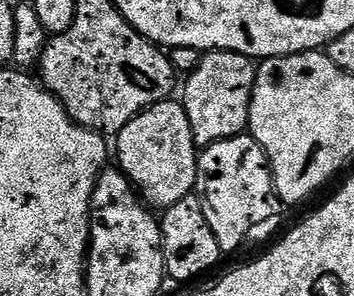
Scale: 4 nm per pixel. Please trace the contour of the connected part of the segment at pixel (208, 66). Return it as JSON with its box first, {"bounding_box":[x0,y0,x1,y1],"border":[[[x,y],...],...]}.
{"bounding_box":[182,51,257,149],"border":[[[210,51],[200,64],[183,80],[182,104],[193,131],[193,141],[203,149],[211,143],[242,135],[248,131],[248,118],[252,104],[252,90],[256,84],[257,64],[242,53]]]}

